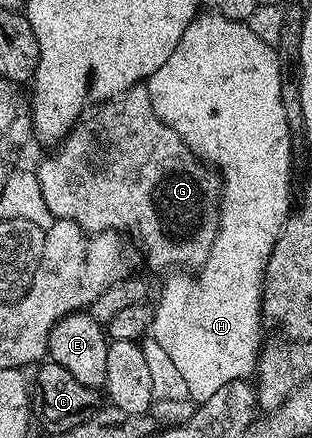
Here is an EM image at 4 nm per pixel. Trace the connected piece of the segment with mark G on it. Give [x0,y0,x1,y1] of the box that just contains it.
[36,85,224,273]

